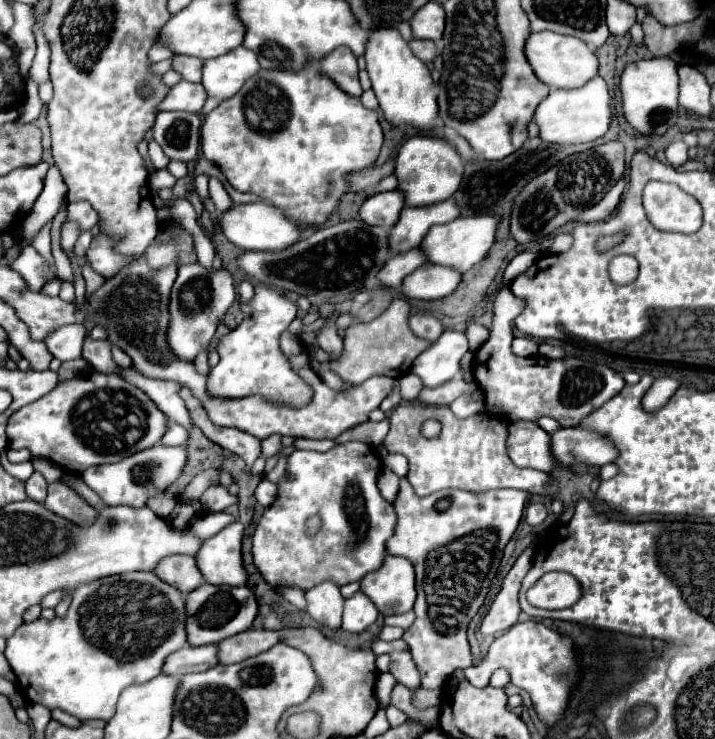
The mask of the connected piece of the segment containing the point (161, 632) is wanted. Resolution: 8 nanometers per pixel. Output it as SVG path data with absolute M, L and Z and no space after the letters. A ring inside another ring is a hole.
M154 572L108 576L76 588L72 592L72 604L66 618L56 616L54 620L38 618L34 622L24 622L6 640L4 656L18 676L20 694L28 704L44 704L50 710L62 708L68 714L74 714L78 720L112 718L112 714L116 712L116 700L126 686L142 684L158 676L168 654L188 644L184 630L184 598L184 592L176 592L174 586L162 582ZM108 632L112 632L112 644L106 644Z

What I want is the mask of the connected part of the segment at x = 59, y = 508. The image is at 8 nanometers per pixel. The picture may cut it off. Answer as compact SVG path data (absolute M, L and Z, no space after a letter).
M64 482L48 484L48 496L46 496L44 504L54 514L68 518L70 522L76 522L80 526L90 526L98 516L96 508L92 508L84 498L80 498Z

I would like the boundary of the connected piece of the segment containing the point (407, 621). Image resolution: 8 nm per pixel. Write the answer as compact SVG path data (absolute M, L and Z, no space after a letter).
M406 612L406 614L400 614L400 616L386 616L386 624L388 626L400 626L404 630L408 630L414 622L414 612Z

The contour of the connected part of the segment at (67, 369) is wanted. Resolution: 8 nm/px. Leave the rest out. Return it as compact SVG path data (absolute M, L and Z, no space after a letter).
M78 358L78 360L70 360L70 362L64 362L58 370L60 374L60 380L68 380L68 378L74 378L74 376L80 376L80 374L90 374L92 368L88 366L86 360Z

